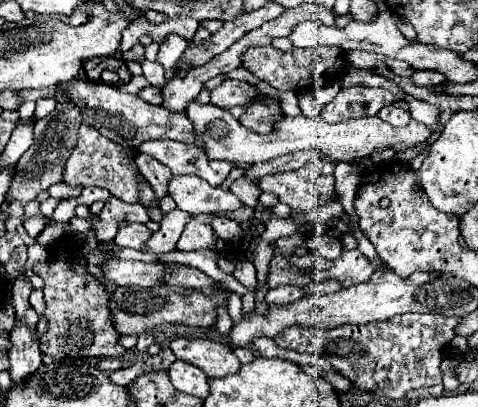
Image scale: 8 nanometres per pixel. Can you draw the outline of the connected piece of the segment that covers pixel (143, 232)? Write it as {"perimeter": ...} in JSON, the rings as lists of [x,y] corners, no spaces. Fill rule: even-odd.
{"perimeter":[[[122,221],[118,235],[116,235],[116,243],[120,247],[132,247],[136,251],[142,251],[146,247],[146,241],[150,239],[150,235],[152,235],[152,231],[146,225]]]}

